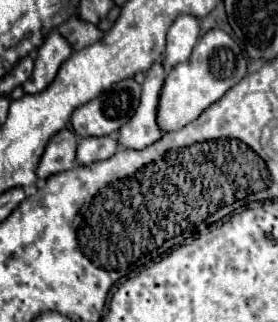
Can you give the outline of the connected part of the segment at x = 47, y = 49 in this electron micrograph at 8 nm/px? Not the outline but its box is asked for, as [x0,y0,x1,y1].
[23,31,71,95]

